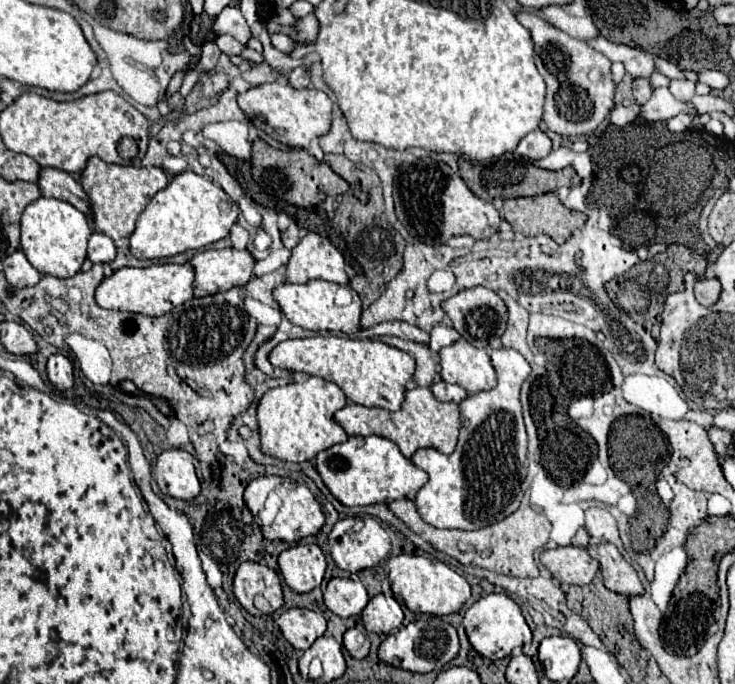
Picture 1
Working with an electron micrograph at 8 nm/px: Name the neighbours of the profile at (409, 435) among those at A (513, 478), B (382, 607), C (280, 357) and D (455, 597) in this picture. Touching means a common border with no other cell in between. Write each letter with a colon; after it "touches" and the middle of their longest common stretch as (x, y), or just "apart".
A: touches (439, 450)
B: apart
C: touches (379, 407)
D: apart

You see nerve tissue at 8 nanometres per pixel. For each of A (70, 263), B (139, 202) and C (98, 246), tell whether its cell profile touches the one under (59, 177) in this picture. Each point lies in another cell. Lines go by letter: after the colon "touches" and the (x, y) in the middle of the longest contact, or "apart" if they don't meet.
A: touches (69, 204)
B: touches (88, 197)
C: apart

